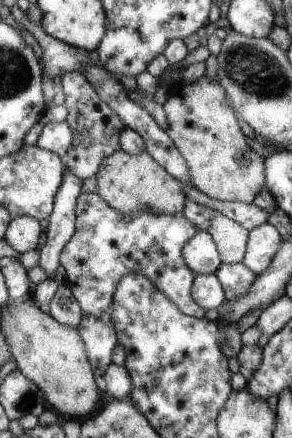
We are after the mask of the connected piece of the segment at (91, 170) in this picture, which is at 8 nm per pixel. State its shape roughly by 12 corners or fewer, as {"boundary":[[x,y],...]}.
{"boundary":[[62,73],[74,137],[66,171],[95,178],[121,148],[121,116],[83,73]]}

